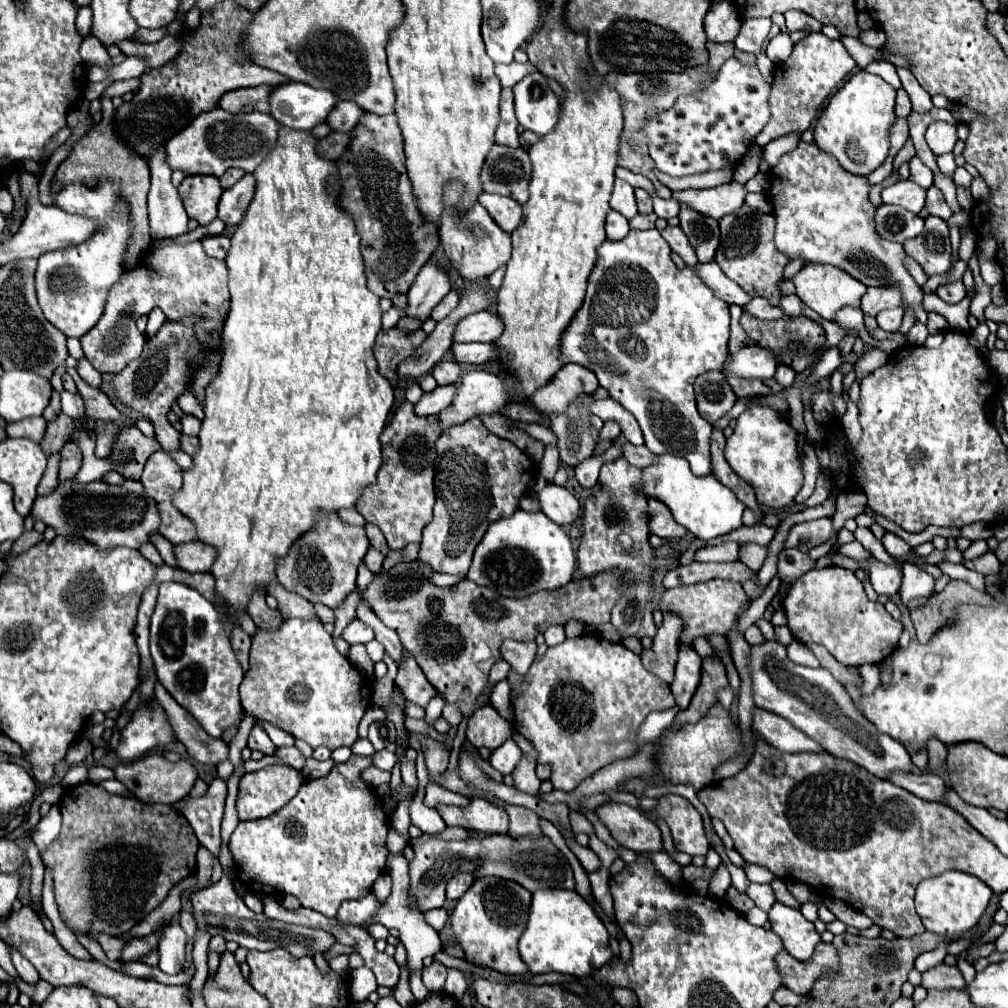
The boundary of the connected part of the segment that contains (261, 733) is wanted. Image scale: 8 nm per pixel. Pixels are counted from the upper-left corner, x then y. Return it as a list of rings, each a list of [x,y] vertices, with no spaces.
[[[253,726],[251,734],[249,734],[249,748],[259,750],[263,754],[275,754],[275,750],[277,750],[261,726]]]

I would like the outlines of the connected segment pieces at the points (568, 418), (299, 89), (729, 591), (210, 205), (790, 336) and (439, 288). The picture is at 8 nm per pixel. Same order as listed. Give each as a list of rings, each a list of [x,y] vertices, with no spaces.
[[[577,396],[565,412],[549,414],[549,428],[557,436],[559,460],[563,468],[575,468],[595,450],[595,440],[591,438],[591,412],[589,404],[593,396]]]
[[[303,82],[281,84],[273,88],[269,96],[271,116],[279,124],[295,130],[311,130],[325,122],[337,102],[339,98],[335,98],[329,90],[315,90]]]
[[[715,578],[715,580],[691,584],[691,586],[679,586],[679,588],[665,590],[659,600],[659,608],[663,614],[675,614],[683,620],[683,632],[679,636],[679,644],[693,646],[693,640],[699,636],[701,638],[709,638],[711,634],[725,636],[733,628],[739,610],[743,610],[745,598],[747,596],[739,582]]]
[[[187,176],[177,190],[187,216],[197,220],[199,226],[217,218],[217,204],[223,190],[215,176]]]
[[[743,314],[741,326],[745,328],[749,338],[753,338],[763,348],[771,348],[777,354],[779,362],[791,366],[795,372],[803,372],[811,362],[815,362],[819,348],[825,344],[825,330],[807,316],[799,316],[799,318],[785,316],[781,320],[759,320],[759,318],[753,318],[751,314]]]
[[[425,264],[407,292],[407,316],[421,322],[427,320],[433,306],[437,306],[449,290],[451,286],[447,274],[433,264]]]

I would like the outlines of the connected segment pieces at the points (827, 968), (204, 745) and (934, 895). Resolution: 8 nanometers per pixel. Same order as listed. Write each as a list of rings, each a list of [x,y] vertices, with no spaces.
[[[819,942],[815,948],[815,954],[801,962],[793,958],[789,952],[781,950],[775,956],[777,970],[781,974],[783,986],[793,990],[795,994],[809,994],[813,984],[823,976],[835,976],[839,972],[839,956],[833,944]]]
[[[159,682],[155,684],[155,696],[157,696],[159,704],[165,708],[165,712],[169,714],[169,722],[175,730],[177,740],[185,744],[191,758],[195,758],[197,762],[209,764],[209,766],[217,766],[219,762],[227,760],[227,752],[229,752],[227,744],[223,740],[211,738],[195,722],[195,718],[191,718],[191,714],[187,714],[187,710],[183,710],[171,698],[171,694],[167,694],[167,690],[163,690],[163,686]]]
[[[943,872],[939,876],[927,878],[917,886],[917,894],[915,894],[915,906],[917,906],[917,914],[923,920],[923,926],[929,932],[935,934],[943,934],[947,938],[967,932],[971,930],[971,926],[975,926],[981,918],[981,914],[987,908],[987,902],[991,898],[991,888],[987,884],[983,884],[979,878],[967,874],[967,872]]]

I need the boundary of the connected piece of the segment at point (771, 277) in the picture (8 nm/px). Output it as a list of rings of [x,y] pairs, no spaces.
[[[743,204],[735,214],[727,214],[719,220],[721,242],[715,254],[715,262],[719,268],[735,280],[747,294],[763,296],[773,306],[779,306],[783,292],[779,282],[783,280],[783,270],[789,264],[789,258],[781,254],[773,244],[773,230],[775,230],[775,216],[773,214],[757,214],[759,210],[751,210]]]

